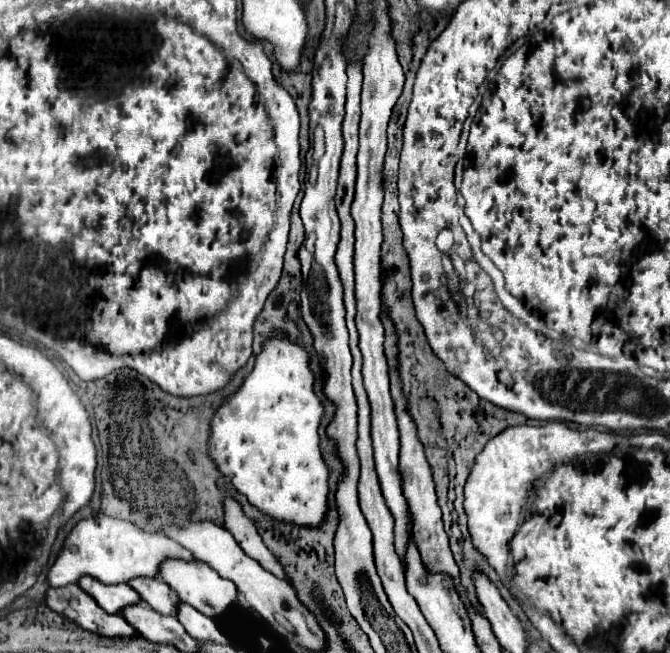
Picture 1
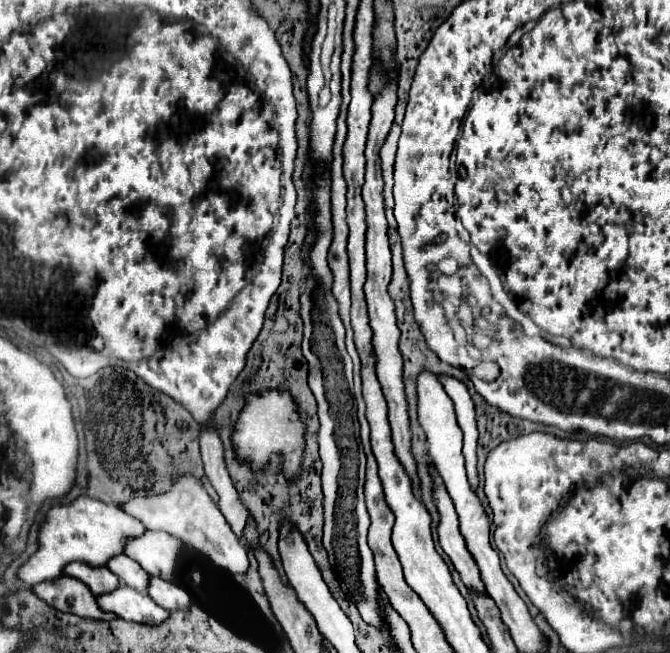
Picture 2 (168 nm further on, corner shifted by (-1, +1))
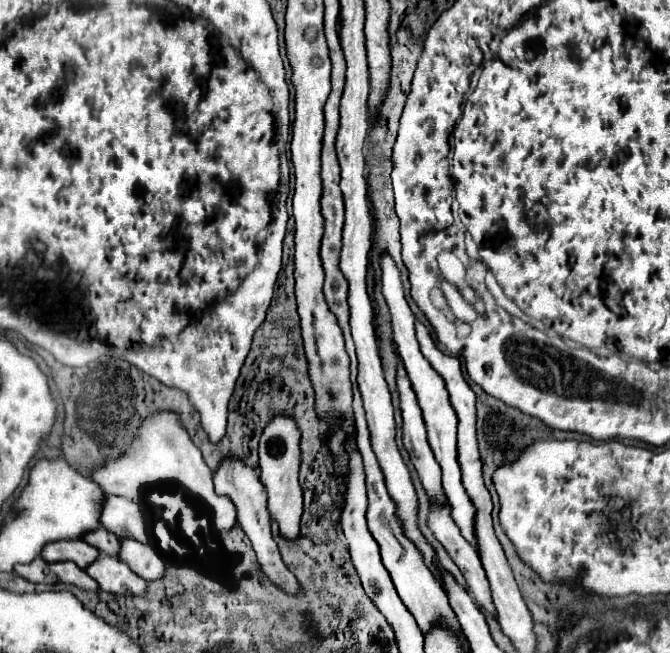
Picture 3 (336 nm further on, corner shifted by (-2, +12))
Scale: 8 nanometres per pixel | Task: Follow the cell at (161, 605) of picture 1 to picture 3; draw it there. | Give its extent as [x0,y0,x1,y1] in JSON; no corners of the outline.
[82,528,120,556]

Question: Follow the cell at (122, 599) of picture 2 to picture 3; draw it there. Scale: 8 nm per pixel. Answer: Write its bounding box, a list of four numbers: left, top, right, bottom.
[86,552,146,594]

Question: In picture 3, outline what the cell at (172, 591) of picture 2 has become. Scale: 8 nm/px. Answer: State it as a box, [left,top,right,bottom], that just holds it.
[120,538,164,580]

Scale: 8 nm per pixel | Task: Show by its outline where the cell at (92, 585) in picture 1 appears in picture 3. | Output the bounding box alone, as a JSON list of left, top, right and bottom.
[40,540,98,568]

